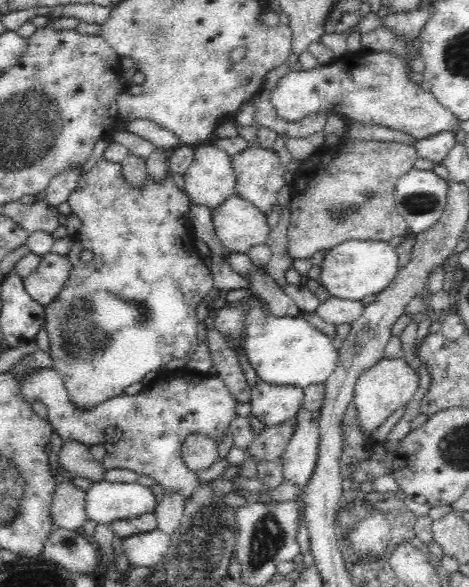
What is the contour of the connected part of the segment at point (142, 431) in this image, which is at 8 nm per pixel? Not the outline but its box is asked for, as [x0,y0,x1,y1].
[17,367,237,500]

